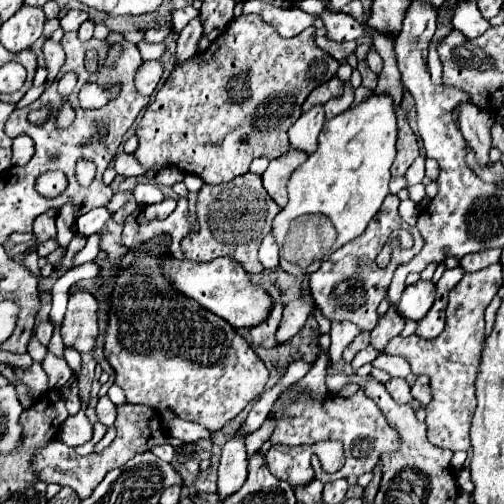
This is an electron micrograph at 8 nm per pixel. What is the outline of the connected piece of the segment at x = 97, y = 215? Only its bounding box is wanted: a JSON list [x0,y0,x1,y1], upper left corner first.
[77,208,111,238]

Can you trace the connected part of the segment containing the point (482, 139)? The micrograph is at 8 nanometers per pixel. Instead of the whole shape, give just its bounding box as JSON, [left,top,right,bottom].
[459,104,495,164]

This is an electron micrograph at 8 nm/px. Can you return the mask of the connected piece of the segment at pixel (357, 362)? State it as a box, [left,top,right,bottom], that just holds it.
[351,346,379,370]

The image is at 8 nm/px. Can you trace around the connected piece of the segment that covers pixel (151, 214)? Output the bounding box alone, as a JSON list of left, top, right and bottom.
[145,198,177,220]

